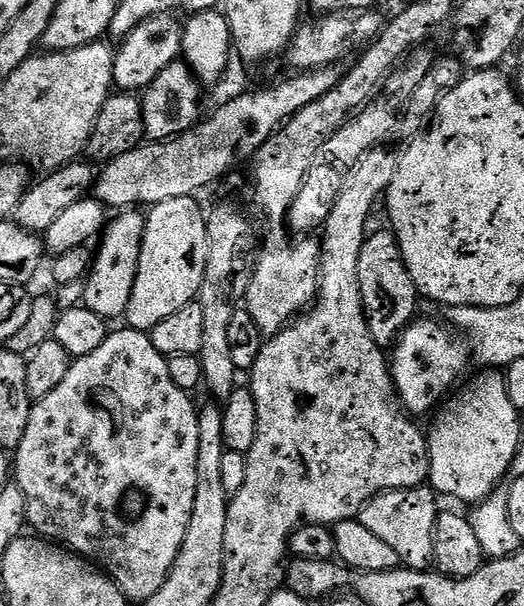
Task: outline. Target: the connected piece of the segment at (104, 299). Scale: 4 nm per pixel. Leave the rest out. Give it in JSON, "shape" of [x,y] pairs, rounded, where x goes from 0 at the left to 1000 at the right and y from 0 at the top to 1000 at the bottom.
{"shape":[[[233,347],[204,368],[193,384],[195,404],[179,416],[179,434],[164,457],[164,477],[155,500],[176,518],[191,518],[204,531],[239,523],[244,492],[252,492],[252,472],[260,465],[260,446],[267,439],[267,406],[275,399],[279,356],[263,347]]]}

